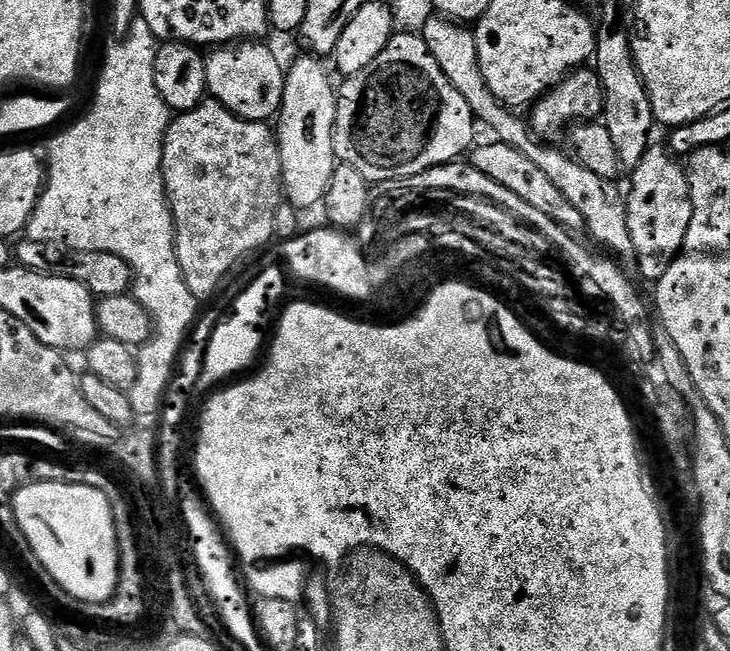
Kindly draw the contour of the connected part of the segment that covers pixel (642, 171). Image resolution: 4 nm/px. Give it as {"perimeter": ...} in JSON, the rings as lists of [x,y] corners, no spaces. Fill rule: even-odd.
{"perimeter":[[[649,146],[646,154],[642,154],[642,162],[630,172],[632,189],[626,192],[630,238],[634,242],[639,275],[644,275],[649,282],[660,280],[670,270],[682,250],[686,230],[690,230],[692,203],[688,173],[685,165],[675,159],[679,160],[667,147]]]}

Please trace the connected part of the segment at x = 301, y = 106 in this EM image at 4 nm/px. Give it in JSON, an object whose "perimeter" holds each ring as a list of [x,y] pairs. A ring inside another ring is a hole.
{"perimeter":[[[311,54],[287,69],[284,78],[284,101],[278,113],[280,128],[275,129],[280,141],[282,158],[283,195],[297,210],[312,208],[323,201],[330,186],[330,178],[337,166],[336,147],[332,127],[336,125],[337,89],[332,88],[319,59]]]}

